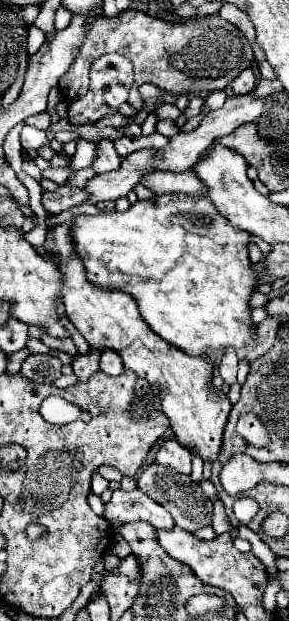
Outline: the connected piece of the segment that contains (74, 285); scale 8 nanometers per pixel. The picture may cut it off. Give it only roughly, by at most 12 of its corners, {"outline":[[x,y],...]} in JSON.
{"outline":[[62,262],[66,314],[158,388],[176,440],[214,462],[232,404],[212,360],[164,342],[132,296]]}

